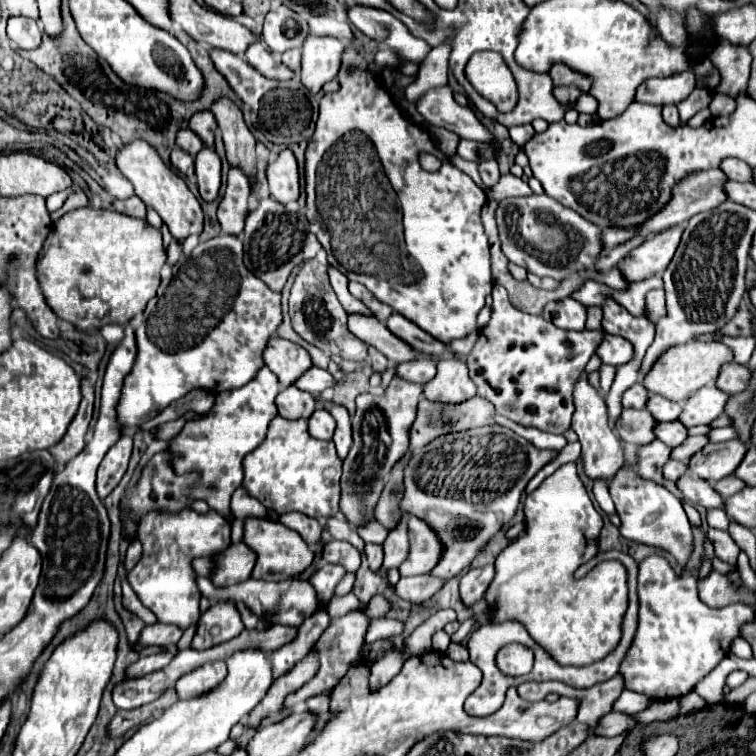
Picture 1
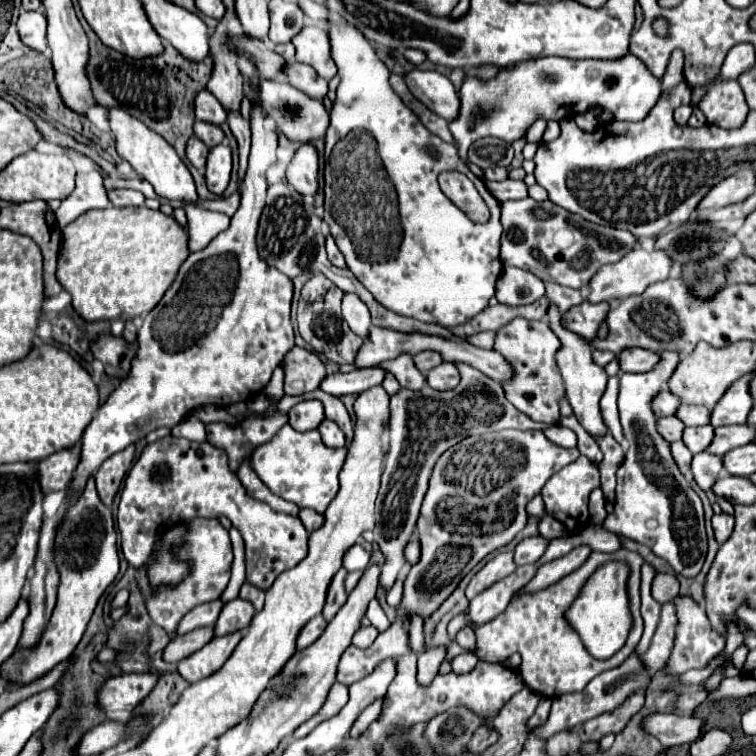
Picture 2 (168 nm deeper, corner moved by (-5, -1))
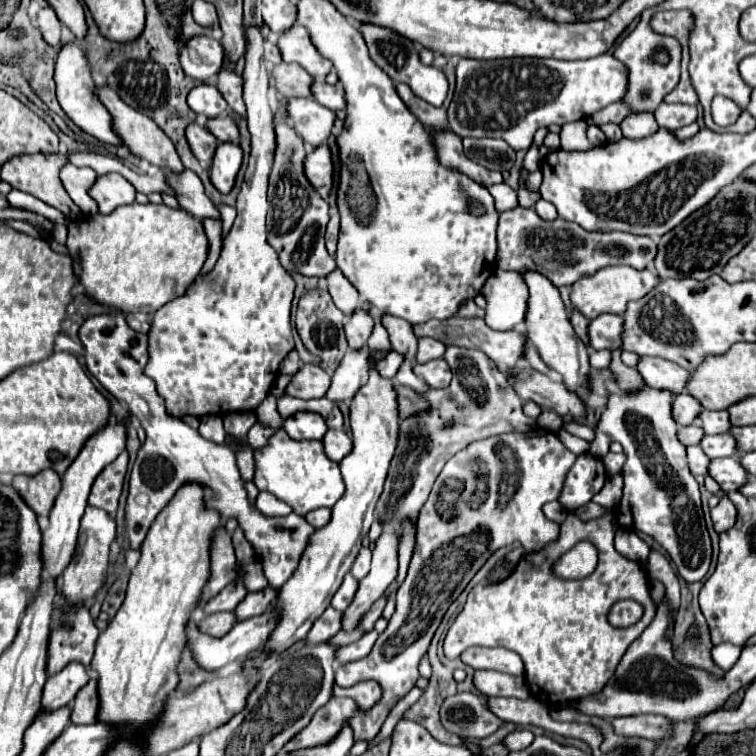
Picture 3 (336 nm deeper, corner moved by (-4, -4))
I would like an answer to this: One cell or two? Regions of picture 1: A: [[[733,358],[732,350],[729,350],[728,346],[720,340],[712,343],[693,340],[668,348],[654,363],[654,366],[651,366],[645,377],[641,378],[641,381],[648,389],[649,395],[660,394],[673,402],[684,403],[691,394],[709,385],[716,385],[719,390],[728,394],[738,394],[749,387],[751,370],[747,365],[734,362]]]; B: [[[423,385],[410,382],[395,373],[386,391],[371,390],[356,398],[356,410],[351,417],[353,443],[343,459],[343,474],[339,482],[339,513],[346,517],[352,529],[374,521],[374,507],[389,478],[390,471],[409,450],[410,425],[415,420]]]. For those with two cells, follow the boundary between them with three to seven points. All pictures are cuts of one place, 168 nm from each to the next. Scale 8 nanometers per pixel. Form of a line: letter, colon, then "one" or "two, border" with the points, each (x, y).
A: two, border (733, 361), (727, 362), (719, 370), (714, 382), (715, 384)
B: one

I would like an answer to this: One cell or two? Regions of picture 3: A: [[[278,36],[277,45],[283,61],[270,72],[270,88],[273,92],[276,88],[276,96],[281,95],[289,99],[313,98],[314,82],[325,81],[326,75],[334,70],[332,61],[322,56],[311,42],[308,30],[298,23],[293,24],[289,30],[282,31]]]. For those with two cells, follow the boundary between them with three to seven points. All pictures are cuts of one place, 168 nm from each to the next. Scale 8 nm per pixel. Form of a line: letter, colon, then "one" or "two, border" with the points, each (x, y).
A: two, border (282, 61), (295, 62), (301, 65), (315, 80)

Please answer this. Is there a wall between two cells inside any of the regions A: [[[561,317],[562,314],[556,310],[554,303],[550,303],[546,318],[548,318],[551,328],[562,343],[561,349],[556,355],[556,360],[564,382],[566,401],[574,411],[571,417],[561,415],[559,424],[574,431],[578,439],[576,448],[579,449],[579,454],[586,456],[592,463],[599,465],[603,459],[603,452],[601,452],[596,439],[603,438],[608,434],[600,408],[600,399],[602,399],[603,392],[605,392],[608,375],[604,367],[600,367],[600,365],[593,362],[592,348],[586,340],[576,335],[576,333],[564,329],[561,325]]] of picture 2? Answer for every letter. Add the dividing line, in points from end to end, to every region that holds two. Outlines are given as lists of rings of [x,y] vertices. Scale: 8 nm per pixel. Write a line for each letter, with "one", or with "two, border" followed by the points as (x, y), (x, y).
A: two, border (574, 414), (576, 420), (595, 440)

